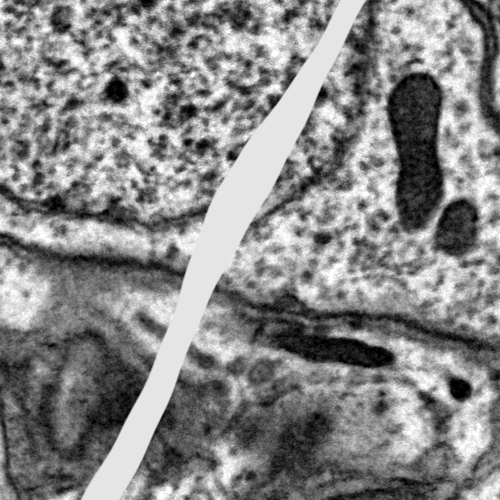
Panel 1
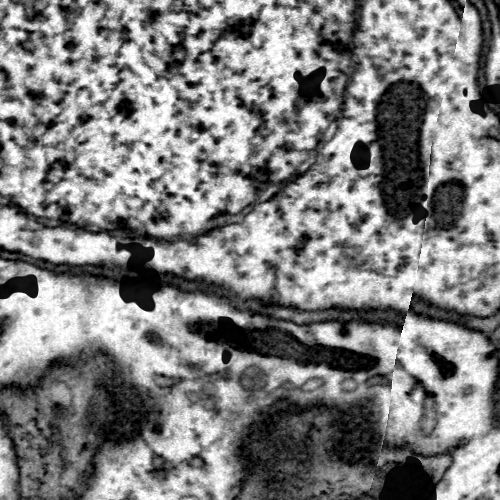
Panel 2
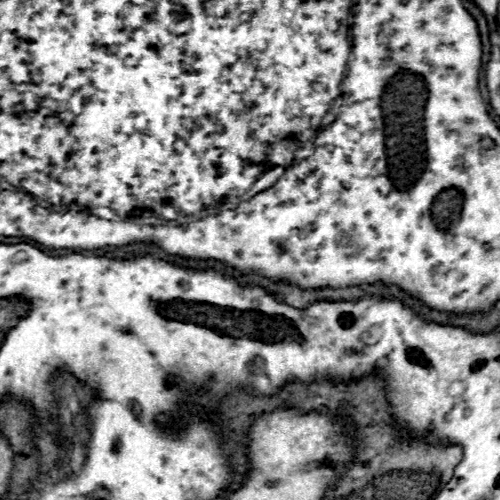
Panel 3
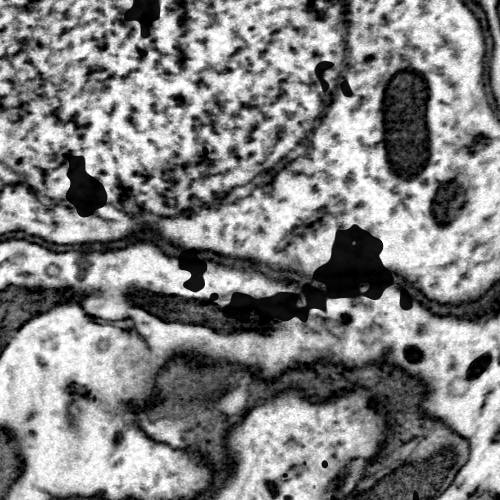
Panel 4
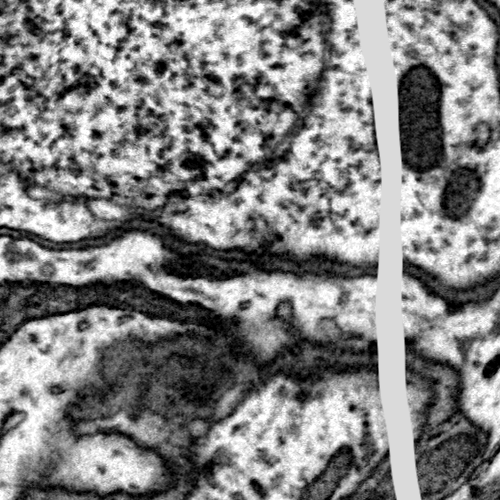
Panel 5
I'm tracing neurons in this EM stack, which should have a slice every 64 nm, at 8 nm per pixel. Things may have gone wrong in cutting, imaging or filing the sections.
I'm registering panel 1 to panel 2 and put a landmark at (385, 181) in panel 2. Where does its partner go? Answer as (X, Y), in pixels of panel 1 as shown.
(404, 178)

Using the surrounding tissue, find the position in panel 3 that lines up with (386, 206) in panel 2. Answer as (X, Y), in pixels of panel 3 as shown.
(389, 195)

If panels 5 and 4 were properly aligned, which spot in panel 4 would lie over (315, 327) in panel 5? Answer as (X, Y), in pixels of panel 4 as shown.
(325, 325)

